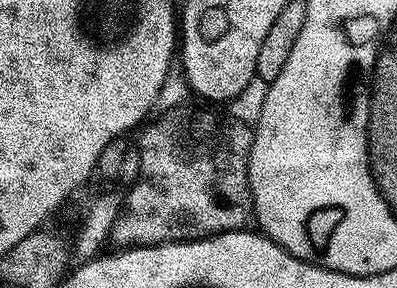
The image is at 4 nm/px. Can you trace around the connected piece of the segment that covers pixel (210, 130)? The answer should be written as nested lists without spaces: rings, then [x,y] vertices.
[[[181,107],[171,109],[168,113],[159,114],[153,125],[143,126],[144,134],[140,137],[140,174],[136,177],[136,182],[132,185],[132,190],[127,190],[124,198],[124,209],[120,212],[112,229],[111,240],[121,241],[119,244],[124,247],[135,247],[138,245],[165,245],[167,241],[198,241],[201,237],[214,237],[217,233],[235,233],[243,230],[244,225],[254,213],[252,204],[252,188],[248,182],[248,160],[252,150],[253,126],[245,122],[236,121],[231,115],[219,117],[216,113],[211,113],[208,109],[188,109]]]

